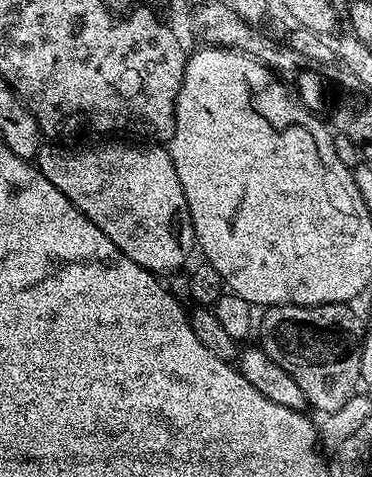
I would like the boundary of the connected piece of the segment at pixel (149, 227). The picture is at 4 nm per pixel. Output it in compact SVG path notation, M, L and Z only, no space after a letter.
M127 140L96 142L96 146L83 147L44 144L37 159L40 172L129 260L156 276L182 271L197 243L170 149L159 144L130 146Z

